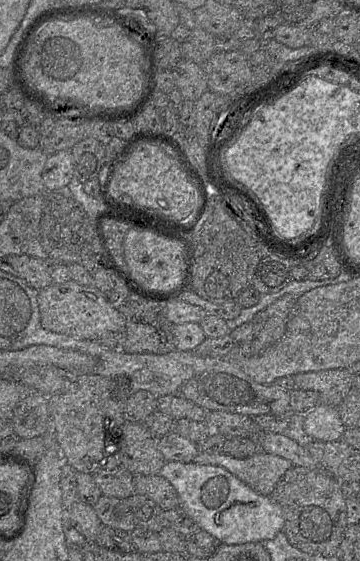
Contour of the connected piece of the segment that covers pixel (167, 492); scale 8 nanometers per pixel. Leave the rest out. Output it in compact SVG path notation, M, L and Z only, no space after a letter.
M159 474L133 475L133 488L134 493L152 500L161 510L179 507L179 498L176 490Z

